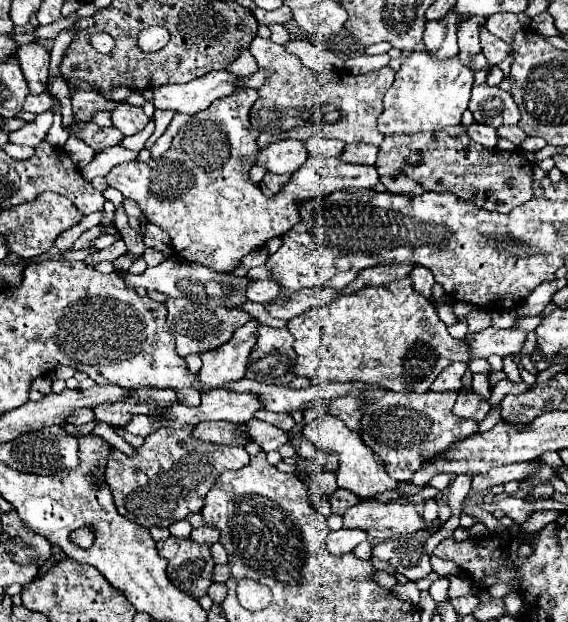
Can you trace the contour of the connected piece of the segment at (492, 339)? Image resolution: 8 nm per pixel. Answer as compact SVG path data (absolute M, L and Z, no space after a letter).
M488 327L480 333L468 333L466 341L470 347L472 357L490 357L490 355L518 355L528 333L522 333L522 329L496 329Z

